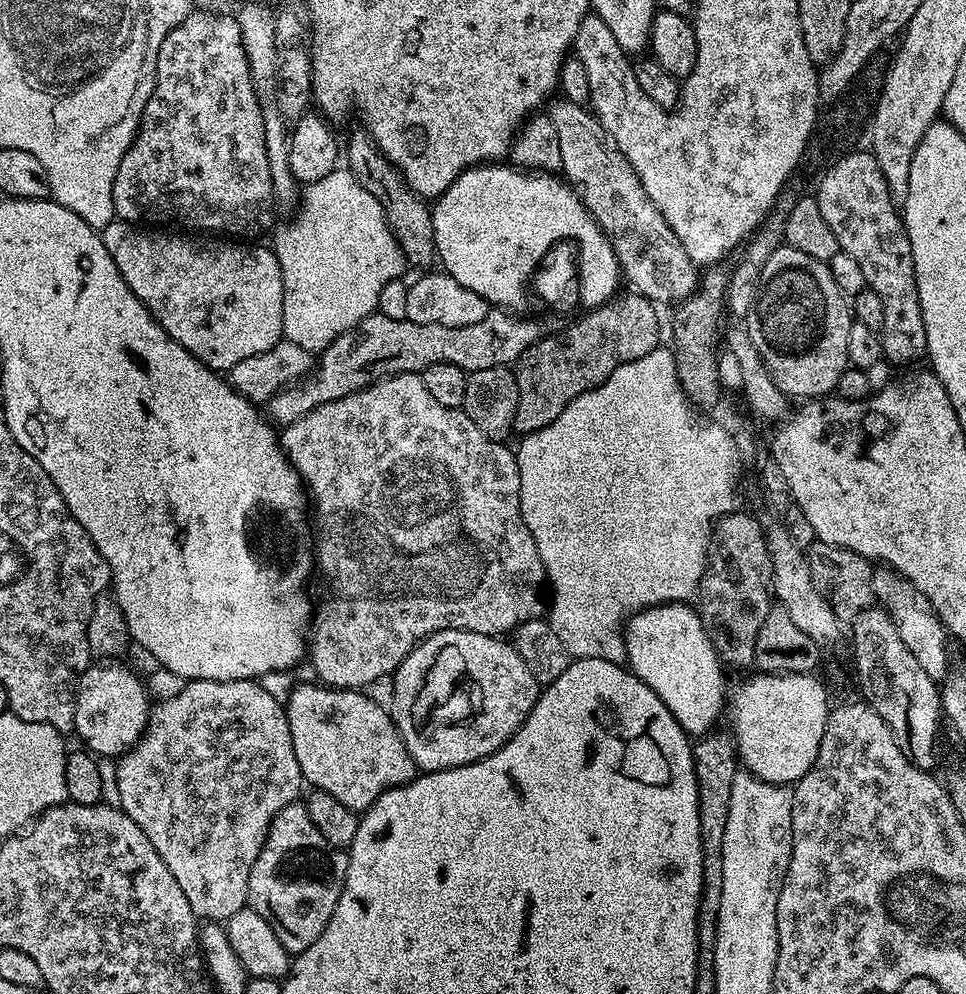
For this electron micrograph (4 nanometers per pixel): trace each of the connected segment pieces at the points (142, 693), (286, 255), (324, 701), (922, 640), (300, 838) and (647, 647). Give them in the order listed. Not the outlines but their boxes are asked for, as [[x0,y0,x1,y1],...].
[[72,662,150,758],[274,166,406,354],[286,682,418,814],[872,566,950,681],[248,802,347,954],[623,602,726,738]]

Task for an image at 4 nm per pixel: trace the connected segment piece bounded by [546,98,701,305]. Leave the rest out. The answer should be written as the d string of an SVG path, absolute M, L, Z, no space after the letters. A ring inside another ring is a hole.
M563 98L553 99L547 105L546 114L550 122L554 122L554 130L558 134L558 147L562 149L560 167L563 179L571 184L572 189L579 194L584 209L596 219L596 224L607 234L620 262L623 279L627 283L629 280L632 283L631 287L641 296L647 296L649 300L661 305L679 302L695 292L701 278L697 264L692 261L690 254L686 254L686 250L682 250L682 242L678 242L674 230L670 230L658 206L650 202L650 194L646 194L638 174L634 174L634 166L630 166L628 159L616 149L616 145L595 115L584 104L575 104Z

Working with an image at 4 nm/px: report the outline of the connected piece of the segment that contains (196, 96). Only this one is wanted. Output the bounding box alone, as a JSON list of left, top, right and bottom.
[114,10,274,238]

